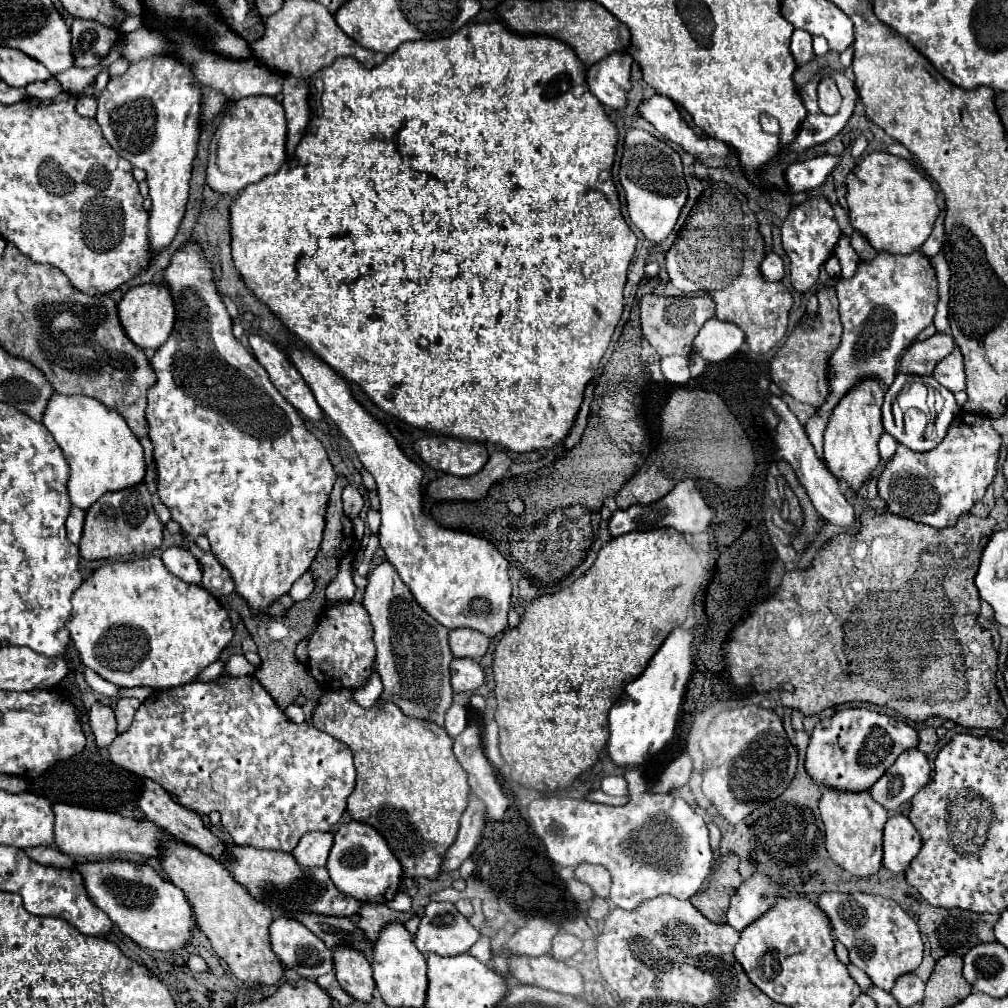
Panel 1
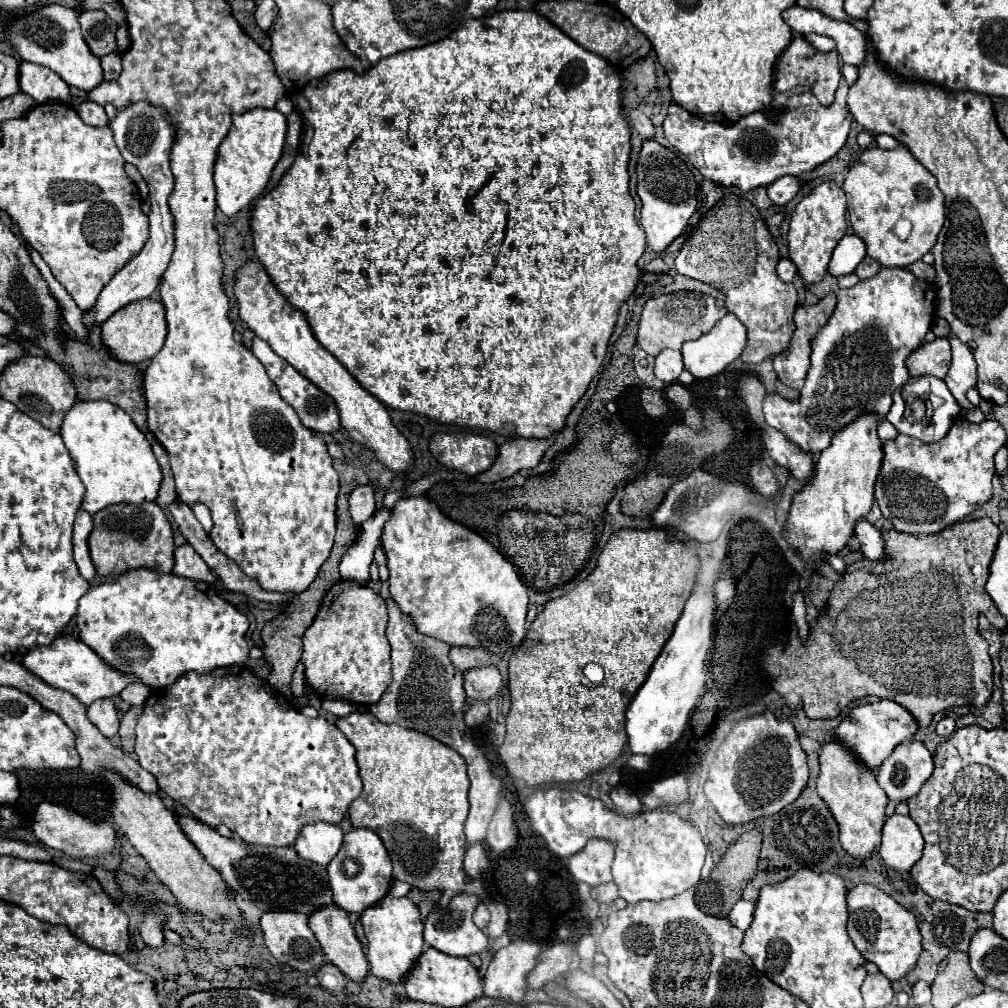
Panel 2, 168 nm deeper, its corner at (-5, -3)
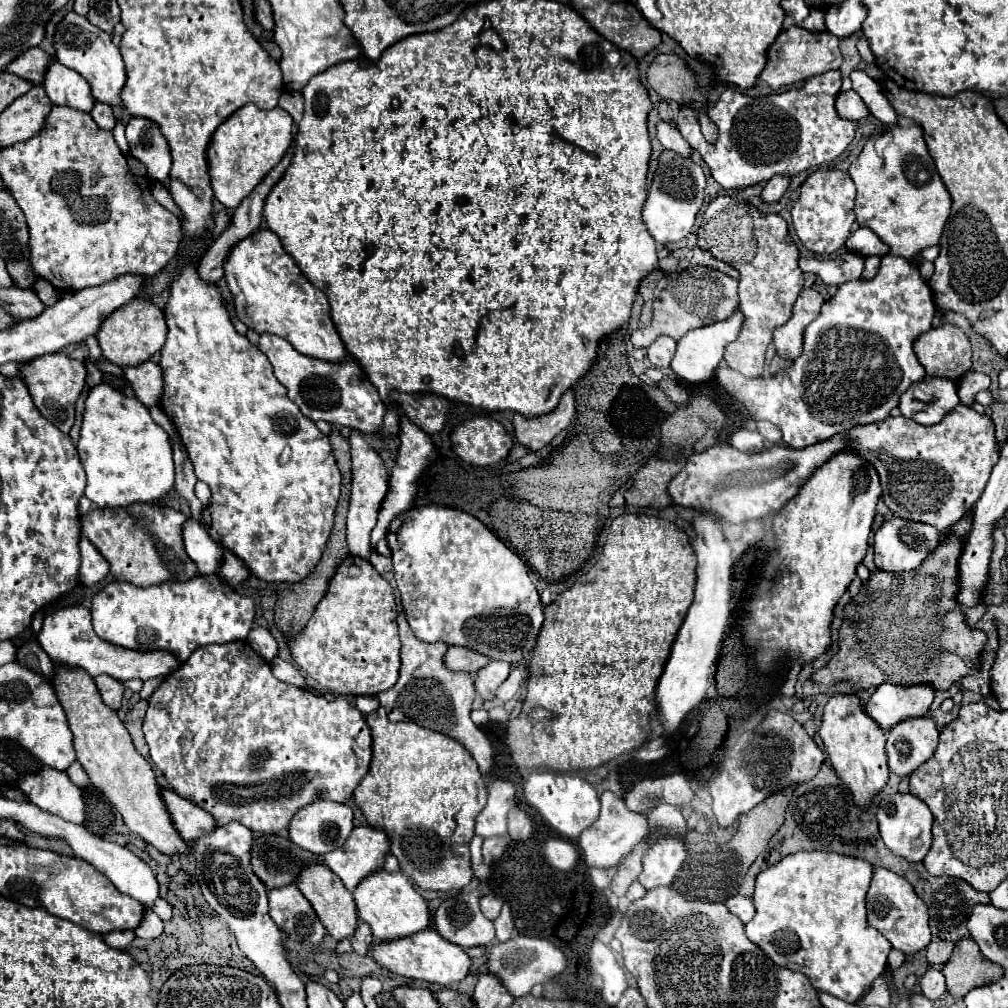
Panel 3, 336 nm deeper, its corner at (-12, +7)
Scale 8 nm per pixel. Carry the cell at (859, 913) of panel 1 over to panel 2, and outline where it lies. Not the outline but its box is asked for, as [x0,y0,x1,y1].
[848,883,922,981]

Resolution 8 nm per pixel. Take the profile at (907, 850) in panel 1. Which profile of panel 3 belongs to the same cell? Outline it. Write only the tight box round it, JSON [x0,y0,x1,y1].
[877,793,933,863]

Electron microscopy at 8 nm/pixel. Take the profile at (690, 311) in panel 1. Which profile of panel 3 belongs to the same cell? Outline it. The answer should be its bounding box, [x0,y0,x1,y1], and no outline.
[631,267,737,347]

